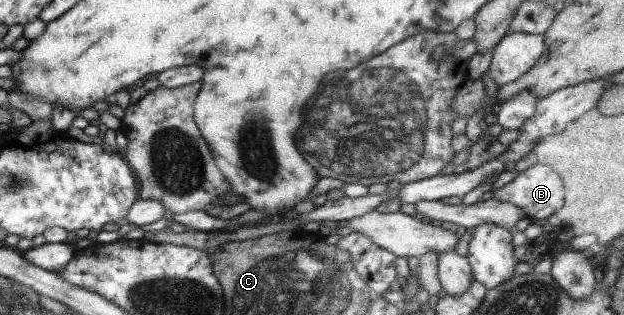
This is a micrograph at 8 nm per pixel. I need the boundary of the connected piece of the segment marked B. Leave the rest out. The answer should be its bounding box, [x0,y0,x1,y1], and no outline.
[491,161,564,219]

